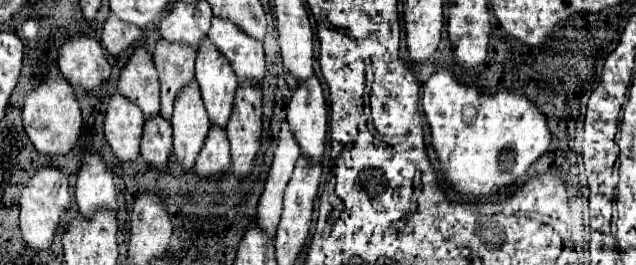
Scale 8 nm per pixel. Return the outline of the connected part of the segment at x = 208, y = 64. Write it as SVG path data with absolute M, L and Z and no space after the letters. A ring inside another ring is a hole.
M205 39L201 51L197 51L195 71L209 121L217 127L227 127L237 93L237 77L209 39Z

